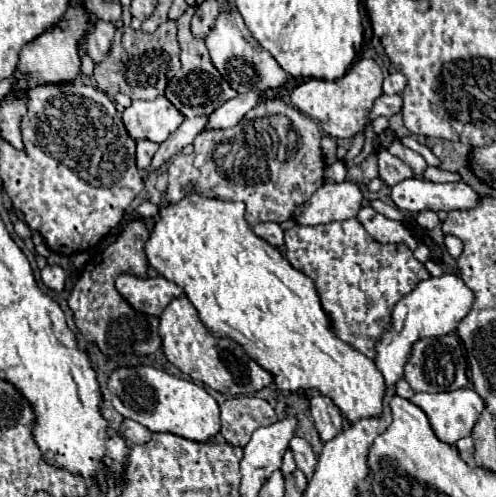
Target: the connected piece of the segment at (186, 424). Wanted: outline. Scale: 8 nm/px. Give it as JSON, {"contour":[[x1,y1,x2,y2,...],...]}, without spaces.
{"contour":[[138,365,138,367,118,367,108,379,108,389,112,395,114,409,126,419,142,423,150,431,174,433,198,443,206,443,220,433,222,423,216,399,204,387,192,381,178,379,154,367]]}

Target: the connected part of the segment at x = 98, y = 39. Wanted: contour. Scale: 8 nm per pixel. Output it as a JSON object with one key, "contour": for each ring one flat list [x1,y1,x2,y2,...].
{"contour":[[96,19,94,29,86,37,86,53,92,57,94,63,100,63,100,59,104,59,108,55,114,33,116,33,116,27,112,23]]}

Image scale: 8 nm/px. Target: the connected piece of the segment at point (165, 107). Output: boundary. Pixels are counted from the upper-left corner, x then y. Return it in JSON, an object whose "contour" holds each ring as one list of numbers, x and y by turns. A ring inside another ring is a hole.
{"contour":[[158,97,154,101,132,101,132,105,124,109,122,119,132,139,162,143,182,125,184,115,180,115,166,97]]}

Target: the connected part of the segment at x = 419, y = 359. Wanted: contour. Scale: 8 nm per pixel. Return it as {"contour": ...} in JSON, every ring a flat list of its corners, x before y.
{"contour":[[448,333,442,337,428,337,418,339,412,345,410,357,404,365,404,379,410,383,414,391,426,391,426,393,440,393,440,391,456,391,468,385,466,377,466,361,462,355,460,339,456,333]]}

